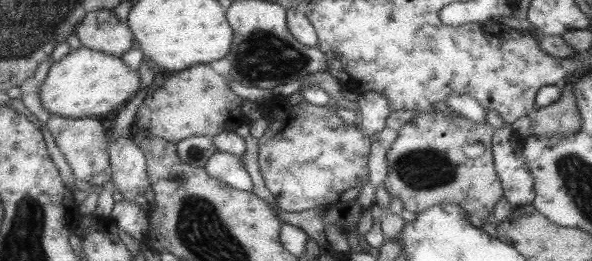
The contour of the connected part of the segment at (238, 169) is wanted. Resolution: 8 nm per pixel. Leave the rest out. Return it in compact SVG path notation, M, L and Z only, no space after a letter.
M217 151L207 163L207 172L213 177L234 187L235 190L251 191L251 180L243 170L241 160L228 152Z

